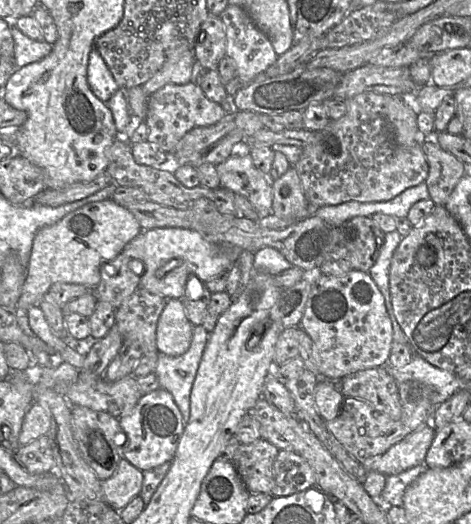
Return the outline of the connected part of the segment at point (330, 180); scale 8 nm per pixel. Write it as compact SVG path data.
M365 92L347 99L346 114L316 132L314 140L303 147L300 159L294 167L301 180L303 192L310 206L320 208L349 201L389 201L404 190L425 183L429 166L422 150L422 142L413 146L400 146L395 142L387 108L392 95Z

